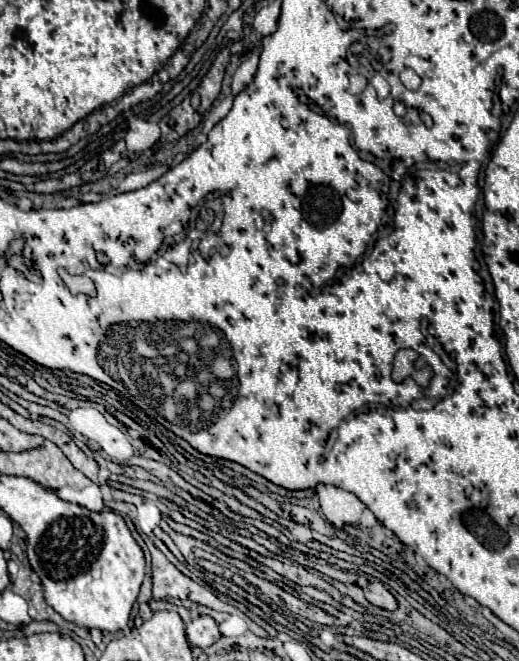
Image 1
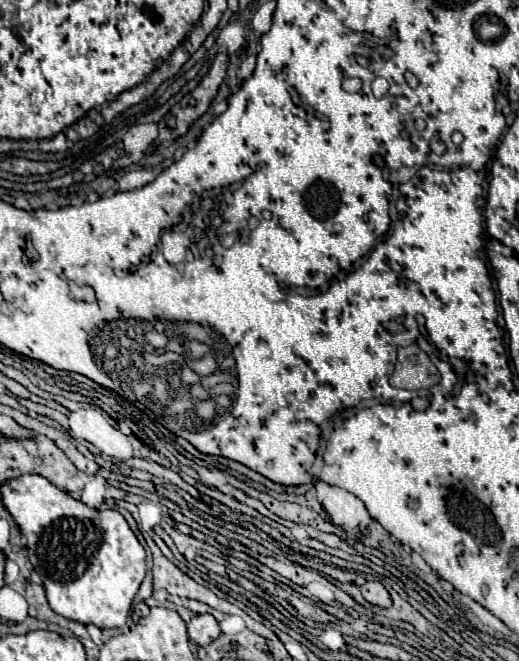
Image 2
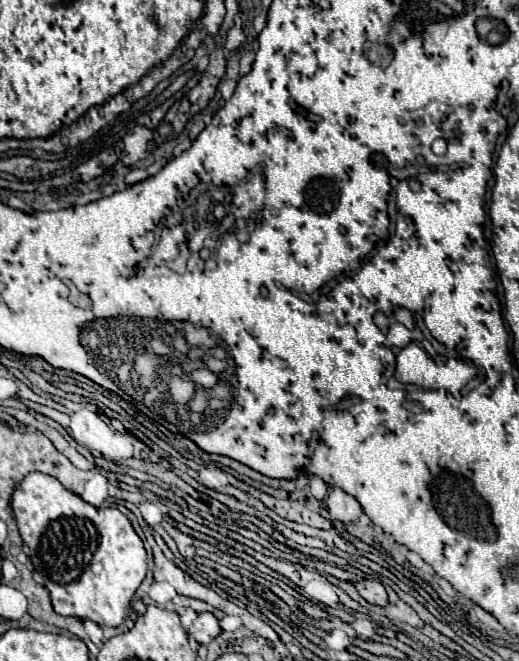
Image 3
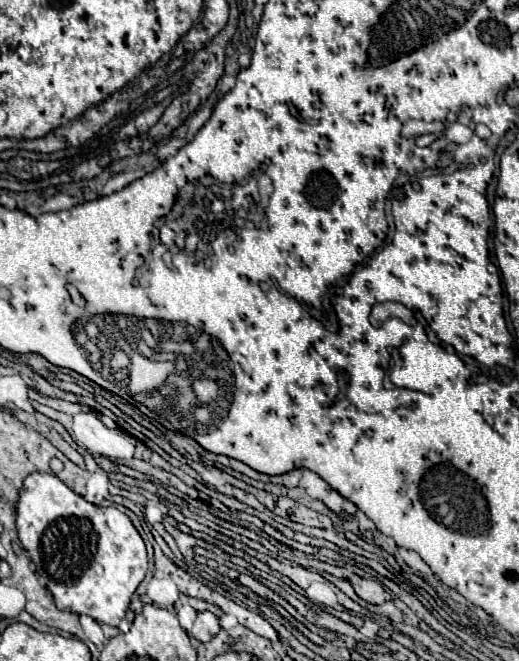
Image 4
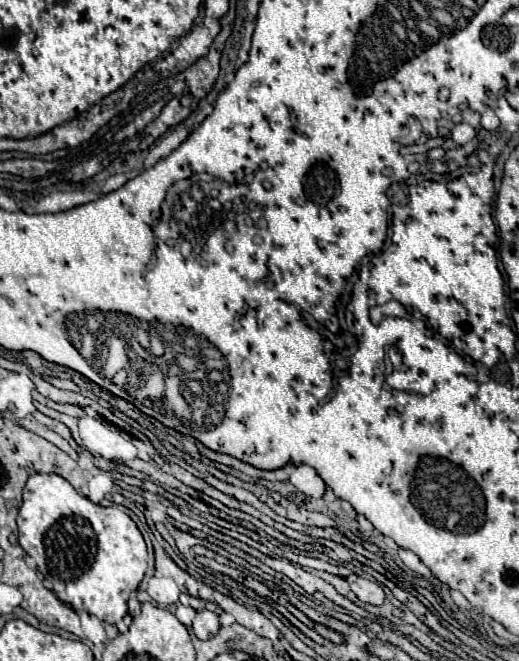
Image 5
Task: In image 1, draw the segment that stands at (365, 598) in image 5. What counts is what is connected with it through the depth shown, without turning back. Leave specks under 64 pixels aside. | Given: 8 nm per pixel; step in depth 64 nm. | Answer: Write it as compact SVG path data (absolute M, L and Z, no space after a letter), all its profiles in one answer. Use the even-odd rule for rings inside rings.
M364 576L364 580L360 580L360 588L364 590L364 596L370 604L384 608L384 610L396 610L398 608L396 598L386 590L386 586L380 580L372 580L372 576Z

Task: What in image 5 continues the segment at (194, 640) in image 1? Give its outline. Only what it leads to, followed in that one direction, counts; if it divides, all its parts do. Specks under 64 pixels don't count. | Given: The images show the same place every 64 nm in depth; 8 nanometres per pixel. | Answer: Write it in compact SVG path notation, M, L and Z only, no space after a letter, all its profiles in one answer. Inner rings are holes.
M198 610L196 618L192 620L192 630L200 640L208 640L208 638L216 636L216 632L220 630L218 616L210 610Z

